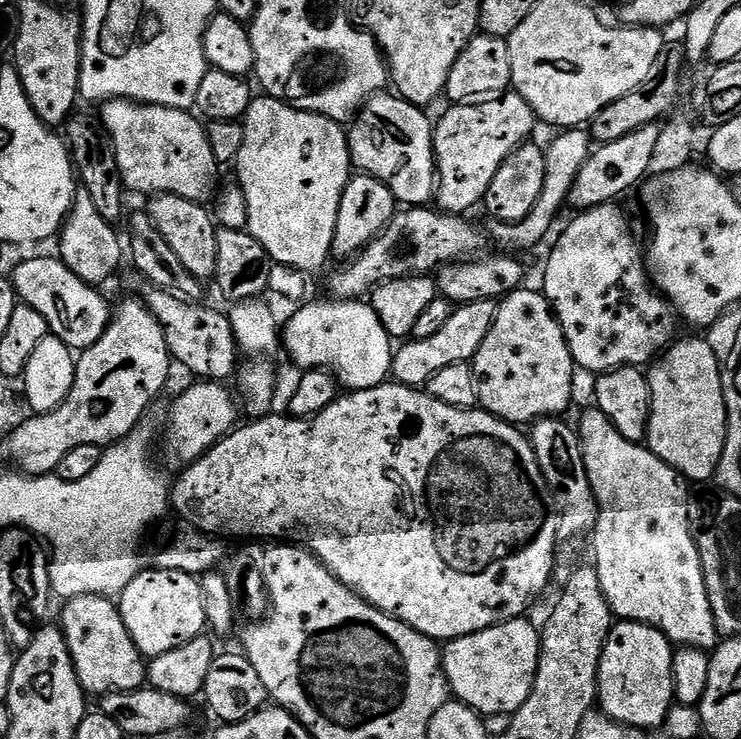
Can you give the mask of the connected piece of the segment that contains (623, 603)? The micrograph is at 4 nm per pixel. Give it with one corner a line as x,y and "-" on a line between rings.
589,406
580,416
578,435
582,446
582,462
590,478
592,493
596,496
596,529
590,533
592,548
596,551
594,566
598,570
598,582
602,582
602,594
610,606
613,617
633,620
657,628
673,645
697,650
715,649
718,633
714,614
710,610
710,598
706,594
706,582
702,574
702,562
698,546
688,525
689,489
679,472
653,454
643,443
632,444
602,414
599,408

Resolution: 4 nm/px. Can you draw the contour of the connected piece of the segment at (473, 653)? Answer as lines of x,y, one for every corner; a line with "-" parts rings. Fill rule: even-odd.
528,618
507,620
501,624
490,626
486,630
478,630
474,634
466,634
457,640
449,640
443,645
444,673
448,679
451,695
459,703
473,708
481,717
504,716
511,717
530,698
534,678
540,661
540,632
528,621

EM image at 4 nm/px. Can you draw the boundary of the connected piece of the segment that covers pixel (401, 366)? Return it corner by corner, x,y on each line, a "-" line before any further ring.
479,300
469,304
453,307
446,326
438,330
438,334
421,340
409,339
395,349
392,358
391,379
408,388
423,389
438,370
446,370
446,366
467,364
476,357
482,342
486,342
486,334
490,334
492,323
496,317
497,305
491,300

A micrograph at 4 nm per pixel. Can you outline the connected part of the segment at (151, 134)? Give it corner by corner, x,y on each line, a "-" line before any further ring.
105,100
101,108
98,119
112,142
129,193
141,192
147,198
177,196
203,205
215,197
222,165
210,150
207,127
191,111
134,100

